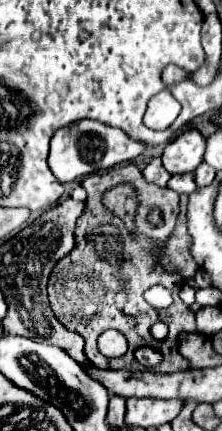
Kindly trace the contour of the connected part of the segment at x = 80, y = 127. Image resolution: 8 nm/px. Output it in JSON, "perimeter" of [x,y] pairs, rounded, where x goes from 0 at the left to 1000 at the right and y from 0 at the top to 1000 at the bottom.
{"perimeter":[[[374,276],[374,281],[347,281],[338,290],[266,299],[239,313],[230,350],[221,350],[221,387],[275,425],[320,425],[356,411],[437,401],[455,392],[500,392],[536,378],[599,374],[653,346],[662,346],[662,332],[626,332],[626,327],[590,323],[572,309],[536,304],[527,295],[464,290],[464,285],[410,281],[410,276]]]}

